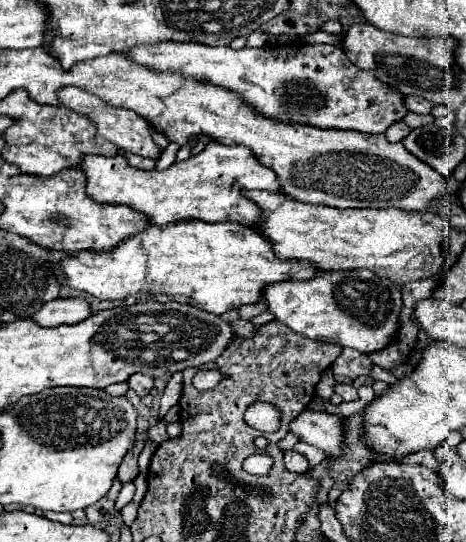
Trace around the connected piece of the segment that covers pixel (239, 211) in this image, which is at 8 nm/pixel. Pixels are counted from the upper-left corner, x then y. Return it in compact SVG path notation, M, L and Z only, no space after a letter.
M210 142L196 156L184 162L174 162L166 170L140 170L132 168L122 154L116 156L82 156L80 168L86 174L86 194L100 204L124 204L144 214L152 224L172 224L180 220L204 222L240 222L256 226L260 212L256 204L248 202L240 192L242 188L280 190L276 174L254 158L246 146L222 146Z

